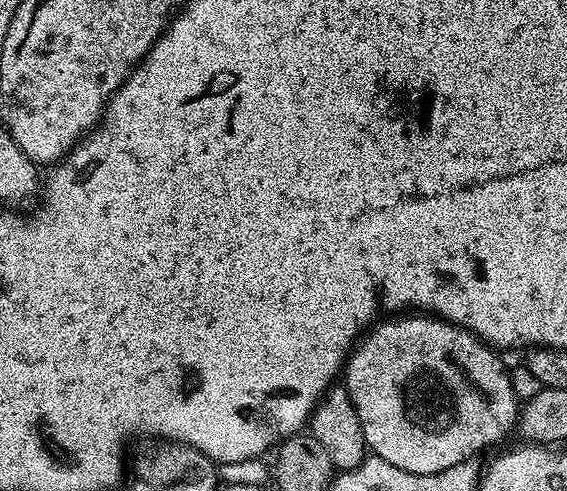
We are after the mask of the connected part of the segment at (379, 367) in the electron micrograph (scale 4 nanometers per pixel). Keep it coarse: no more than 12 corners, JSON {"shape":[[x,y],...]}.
{"shape":[[430,313],[345,363],[370,454],[409,473],[514,428],[500,352]]}

